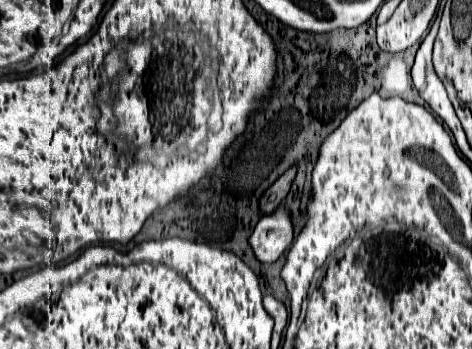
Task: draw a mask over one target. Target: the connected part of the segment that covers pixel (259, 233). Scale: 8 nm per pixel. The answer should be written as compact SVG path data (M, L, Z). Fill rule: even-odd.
M279 208L269 216L261 216L249 238L249 246L261 264L271 264L291 246L291 240L293 226L289 212Z

